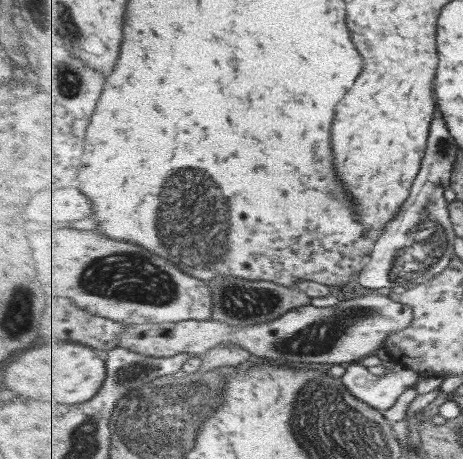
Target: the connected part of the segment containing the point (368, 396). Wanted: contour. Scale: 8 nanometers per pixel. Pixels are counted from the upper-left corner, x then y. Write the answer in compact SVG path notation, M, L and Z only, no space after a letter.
M356 362L347 366L340 379L358 400L385 412L397 402L407 387L415 387L417 376L424 375L403 365L395 365L384 376L375 376L361 362Z

